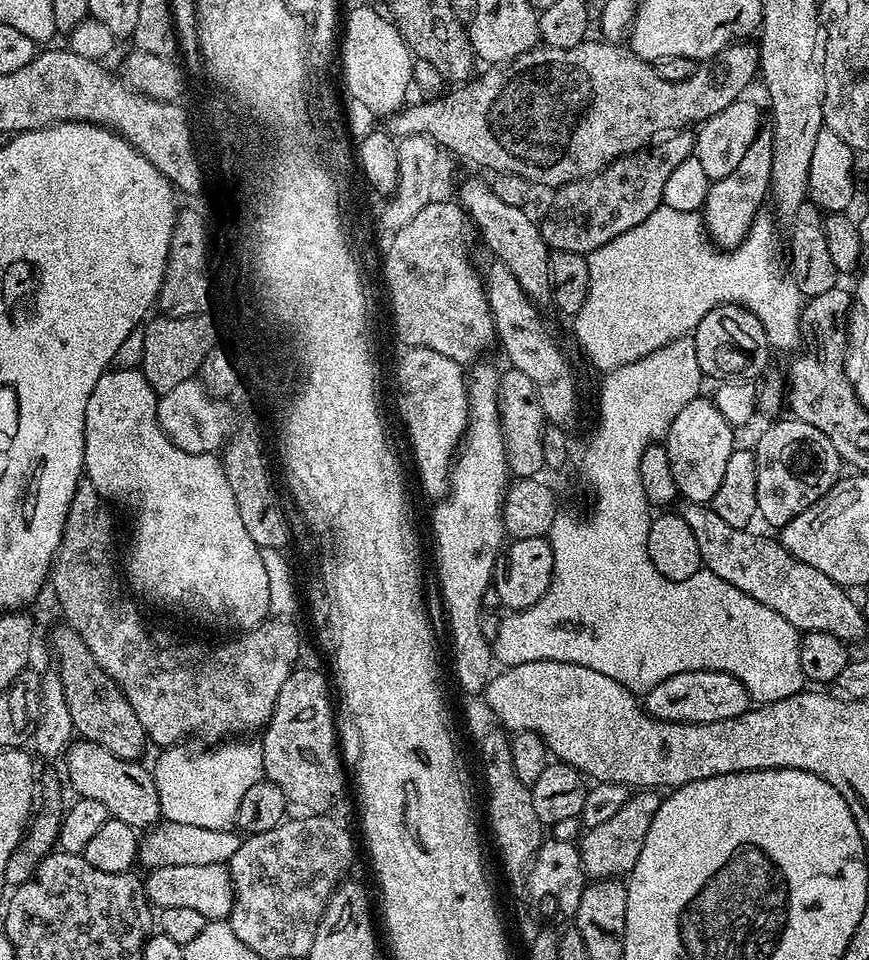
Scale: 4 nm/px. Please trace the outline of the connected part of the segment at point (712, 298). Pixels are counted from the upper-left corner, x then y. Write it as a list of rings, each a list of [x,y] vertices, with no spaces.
[[[661,206],[656,208],[648,218],[638,222],[638,226],[626,230],[626,234],[618,234],[618,238],[606,242],[606,246],[587,253],[587,258],[588,269],[590,270],[590,290],[586,294],[586,306],[582,306],[582,310],[578,310],[578,314],[574,318],[574,324],[576,324],[577,342],[584,347],[585,354],[592,359],[593,366],[601,368],[601,373],[607,374],[614,371],[618,366],[626,366],[630,362],[634,362],[662,346],[666,346],[671,340],[677,340],[679,336],[695,333],[698,322],[702,322],[702,318],[706,318],[706,314],[710,314],[710,310],[714,310],[719,304],[740,304],[744,308],[750,309],[758,318],[758,322],[762,322],[768,343],[773,349],[781,348],[782,351],[788,352],[795,344],[799,345],[801,343],[802,337],[799,327],[792,325],[791,328],[790,325],[783,324],[780,321],[780,312],[786,311],[791,304],[797,303],[796,305],[799,305],[802,297],[798,286],[794,286],[791,275],[784,273],[783,276],[780,273],[779,266],[776,265],[776,228],[772,225],[772,220],[767,214],[761,214],[756,217],[756,221],[753,222],[748,236],[739,246],[731,250],[718,250],[716,245],[706,235],[706,229],[700,212],[670,210]]]

